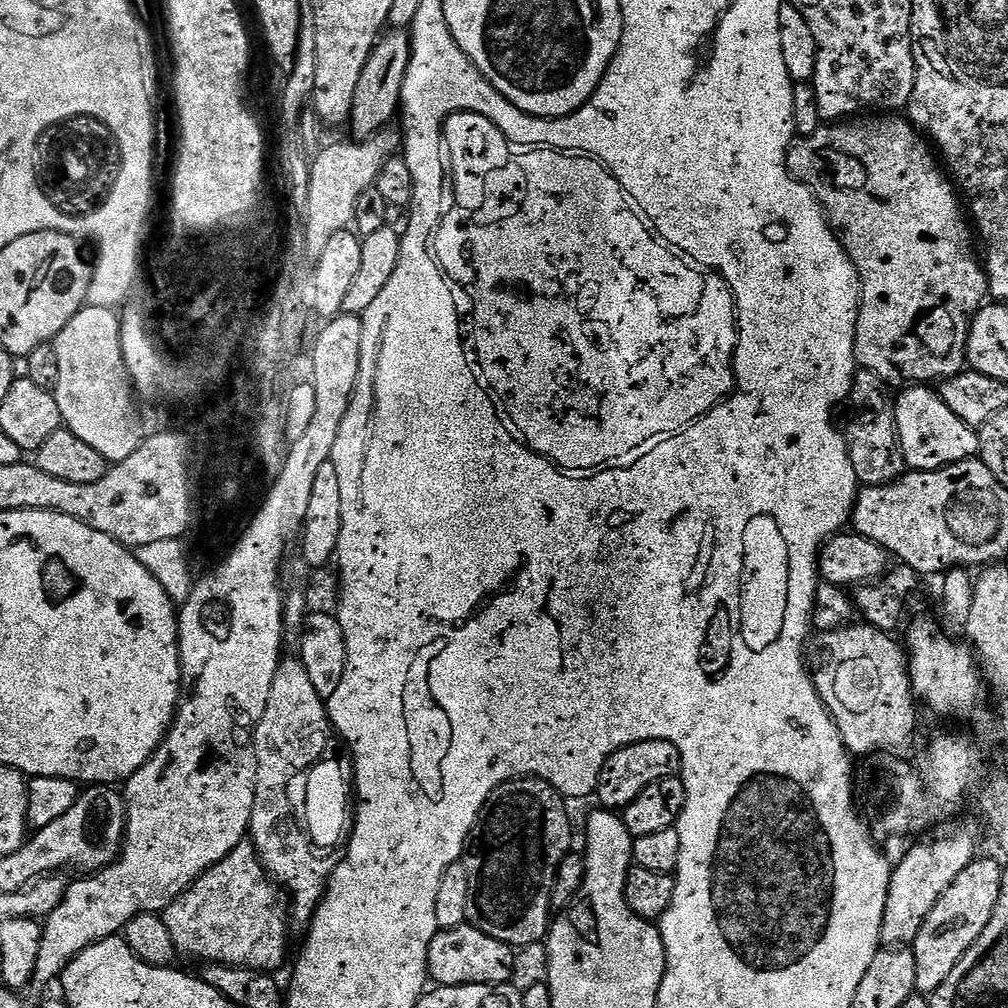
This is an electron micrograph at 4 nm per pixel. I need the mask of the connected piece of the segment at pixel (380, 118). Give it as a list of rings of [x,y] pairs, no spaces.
[[[388,30],[377,40],[376,46],[372,49],[370,58],[362,70],[362,78],[358,78],[358,87],[354,90],[354,106],[352,107],[352,119],[350,121],[350,129],[352,128],[351,135],[353,137],[363,138],[365,136],[373,136],[381,128],[391,125],[393,123],[392,119],[395,116],[397,119],[398,113],[401,111],[400,95],[402,94],[402,86],[406,78],[406,70],[410,66],[411,57],[412,38],[407,31]]]

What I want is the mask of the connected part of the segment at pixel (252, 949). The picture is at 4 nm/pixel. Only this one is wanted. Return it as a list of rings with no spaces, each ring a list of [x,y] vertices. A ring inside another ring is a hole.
[[[250,842],[230,850],[222,862],[199,876],[162,915],[177,953],[204,960],[205,965],[252,968],[272,974],[288,956],[290,904],[280,885],[265,872]]]

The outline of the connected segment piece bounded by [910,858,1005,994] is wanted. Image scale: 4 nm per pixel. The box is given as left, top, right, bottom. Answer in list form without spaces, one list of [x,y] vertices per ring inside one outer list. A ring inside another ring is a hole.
[[[977,858],[958,874],[958,879],[950,885],[950,890],[938,898],[934,910],[922,922],[922,930],[918,930],[918,938],[914,938],[911,950],[914,954],[914,976],[916,992],[931,994],[950,978],[954,966],[962,962],[962,954],[978,942],[978,934],[993,924],[994,906],[998,906],[998,894],[1002,890],[1002,874],[1005,869],[996,860]]]

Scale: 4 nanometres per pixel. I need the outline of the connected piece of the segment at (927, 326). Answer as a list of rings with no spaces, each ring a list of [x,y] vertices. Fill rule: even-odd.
[[[865,115],[863,118],[849,119],[847,122],[828,122],[818,130],[814,130],[814,134],[796,136],[788,148],[788,171],[792,173],[792,177],[801,180],[820,199],[820,205],[824,207],[824,214],[835,230],[836,237],[840,239],[840,245],[846,250],[846,254],[854,262],[857,274],[860,275],[860,317],[856,323],[857,365],[865,372],[878,374],[878,378],[882,378],[889,386],[897,386],[896,384],[924,386],[929,382],[943,382],[965,371],[968,359],[968,331],[972,328],[972,319],[989,299],[988,273],[985,272],[983,263],[978,259],[977,249],[976,252],[972,249],[974,232],[966,219],[958,189],[942,167],[933,145],[925,139],[920,129],[914,127],[911,120],[903,115],[880,115],[884,116]]]

